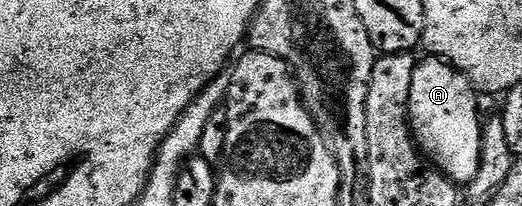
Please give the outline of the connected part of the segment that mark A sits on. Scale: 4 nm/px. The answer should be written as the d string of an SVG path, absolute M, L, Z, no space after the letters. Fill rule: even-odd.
M422 59L415 78L411 78L409 126L413 129L413 139L433 167L458 186L469 185L475 174L479 174L483 116L477 113L477 99L472 82L445 60Z

